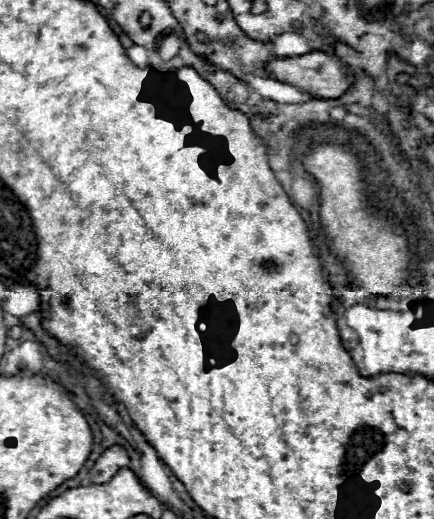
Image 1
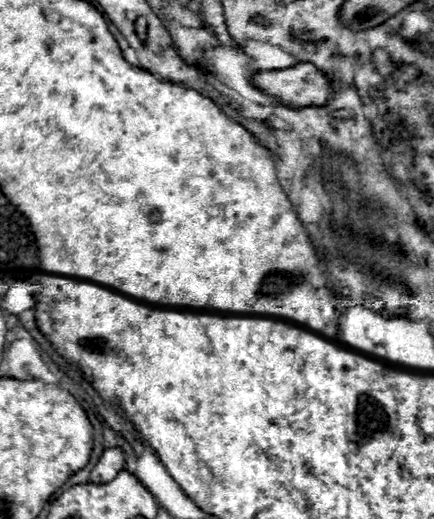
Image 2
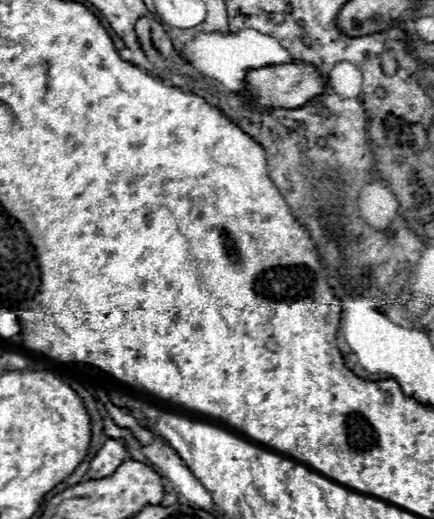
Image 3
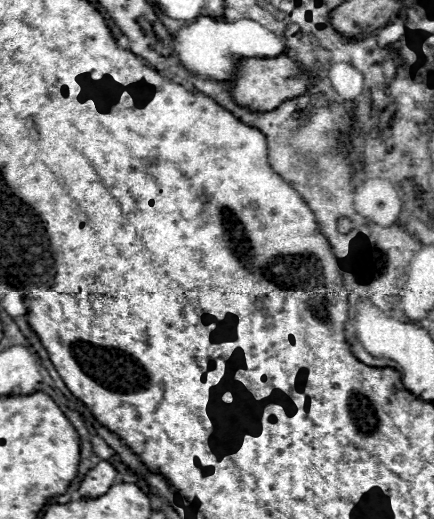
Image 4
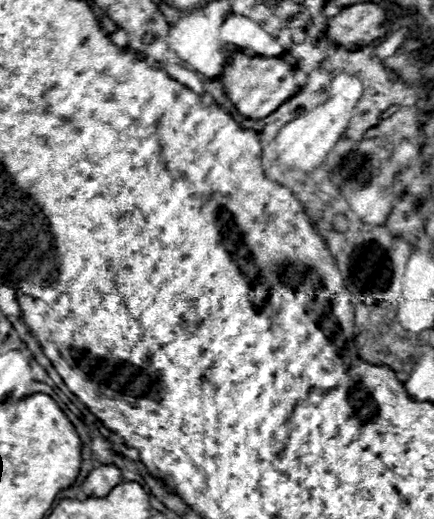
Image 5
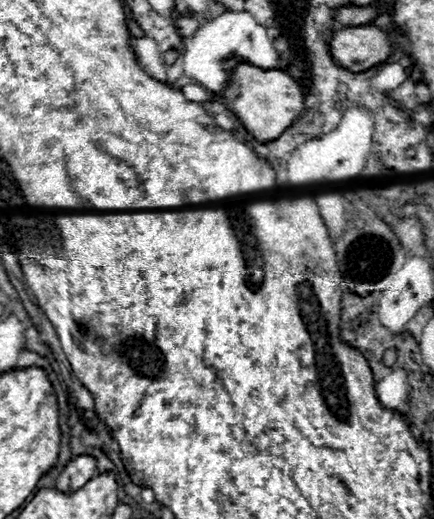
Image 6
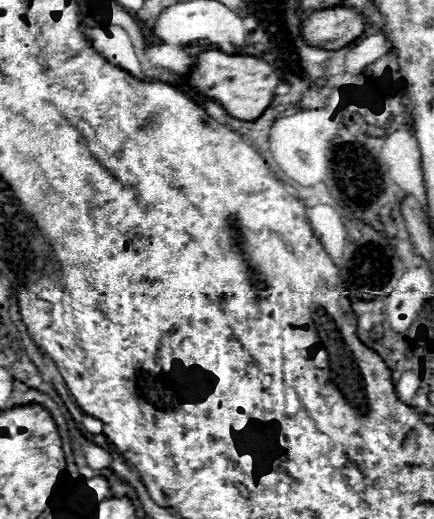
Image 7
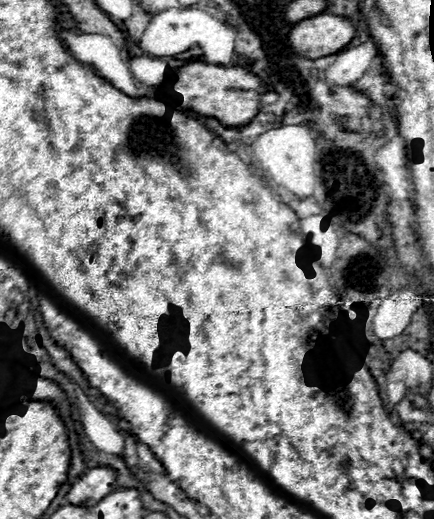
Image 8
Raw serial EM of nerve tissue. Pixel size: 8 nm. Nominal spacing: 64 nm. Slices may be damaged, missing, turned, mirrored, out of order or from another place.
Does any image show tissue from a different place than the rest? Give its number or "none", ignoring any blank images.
none

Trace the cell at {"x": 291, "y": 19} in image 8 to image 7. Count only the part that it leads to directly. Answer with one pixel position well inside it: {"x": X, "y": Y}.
{"x": 317, "y": 0}

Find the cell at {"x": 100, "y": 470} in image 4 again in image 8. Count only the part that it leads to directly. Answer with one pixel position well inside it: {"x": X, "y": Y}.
{"x": 94, "y": 485}

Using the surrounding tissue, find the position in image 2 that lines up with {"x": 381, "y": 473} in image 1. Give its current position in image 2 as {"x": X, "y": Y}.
{"x": 385, "y": 460}

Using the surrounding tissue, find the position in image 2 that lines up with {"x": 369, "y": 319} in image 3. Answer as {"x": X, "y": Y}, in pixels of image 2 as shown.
{"x": 371, "y": 320}

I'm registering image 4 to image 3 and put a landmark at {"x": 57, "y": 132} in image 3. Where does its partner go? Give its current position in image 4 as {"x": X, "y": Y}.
{"x": 62, "y": 121}

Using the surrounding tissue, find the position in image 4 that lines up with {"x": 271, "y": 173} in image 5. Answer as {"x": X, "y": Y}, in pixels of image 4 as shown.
{"x": 277, "y": 173}

